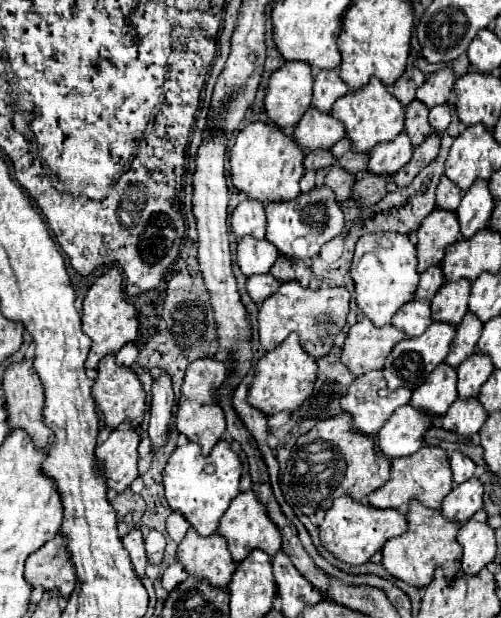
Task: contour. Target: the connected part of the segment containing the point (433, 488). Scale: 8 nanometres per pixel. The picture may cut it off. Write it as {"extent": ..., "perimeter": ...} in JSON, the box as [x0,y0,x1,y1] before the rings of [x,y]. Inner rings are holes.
{"extent":[368,447,452,511],"perimeter":[[[422,447],[418,453],[410,455],[410,457],[398,457],[392,461],[392,475],[390,479],[376,489],[374,493],[370,493],[368,501],[370,505],[378,507],[378,509],[400,509],[406,511],[408,503],[412,499],[420,499],[426,507],[430,509],[438,509],[442,505],[442,499],[452,491],[452,471],[450,471],[450,461],[448,461],[448,453],[440,447]]]}

